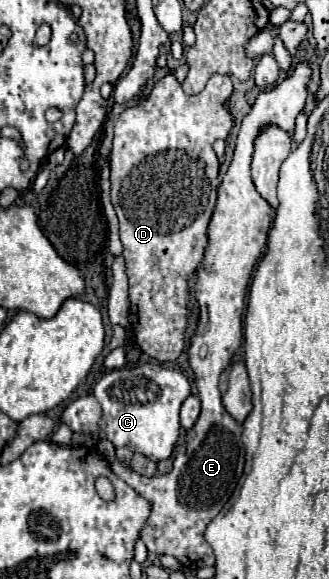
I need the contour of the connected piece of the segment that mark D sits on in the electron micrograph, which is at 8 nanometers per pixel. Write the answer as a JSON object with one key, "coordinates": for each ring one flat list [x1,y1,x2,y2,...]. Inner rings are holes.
{"coordinates":[[167,74,165,78,161,78,151,96,147,100,143,100,137,108,127,108,117,124,115,124,115,142,113,142,113,148,111,150,111,202,115,206,115,212,117,212,117,218,119,218,119,236,121,236,121,242,123,242,123,258,125,258,125,266,127,266,127,276,129,276,129,298,131,298,131,312,129,312,129,320,131,320,131,326,135,330,135,338,137,338,137,344,139,348,151,356,151,358,157,358,159,362,171,362,175,360,181,352,183,352,183,330,185,330,185,324,187,324,187,278,201,266,201,260,203,260,203,250,207,246,207,224,209,224,209,218,213,214,213,208,215,208,215,200,217,200,217,186,219,186,219,158,213,150,213,142,219,140,219,138,227,138,231,126,233,126,233,118,227,110,227,100,231,96,231,90,233,90,233,84,231,84,231,78,225,76,225,74,213,74,209,78,209,82,205,84,203,92,199,94,185,94,181,84,175,80,173,74]]}

